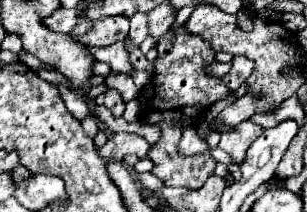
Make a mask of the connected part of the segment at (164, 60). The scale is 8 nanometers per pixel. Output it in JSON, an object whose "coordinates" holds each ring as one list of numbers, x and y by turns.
{"coordinates":[[184,26,166,32,158,40,158,62,154,68,154,76,140,90,140,120,144,124,152,124,160,128,160,140,150,146,148,157,153,161,152,174,160,178,166,186,186,186,198,190,204,182,214,176,216,160,206,154,182,156,178,152,178,144,182,138,182,126,190,126,204,110,208,110,214,102,226,98,230,88,222,84,220,78,214,78,206,72,210,64,216,62,216,52,210,48,206,40,186,32]]}

